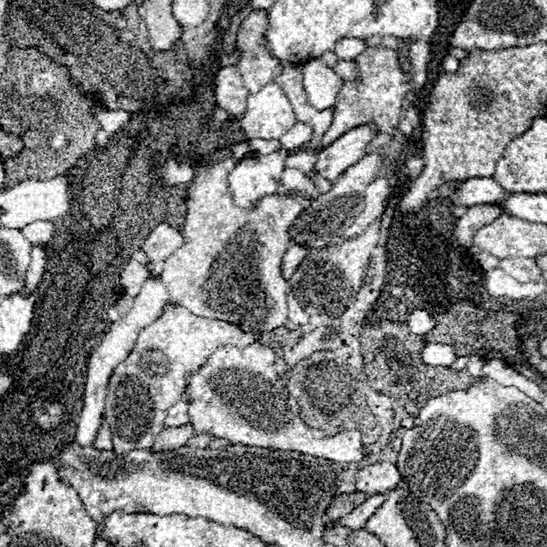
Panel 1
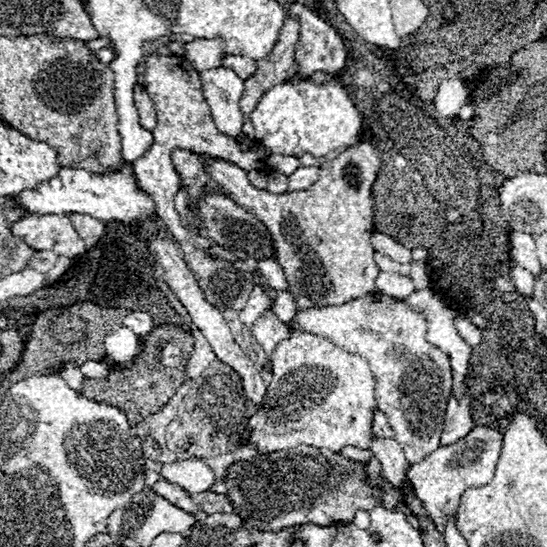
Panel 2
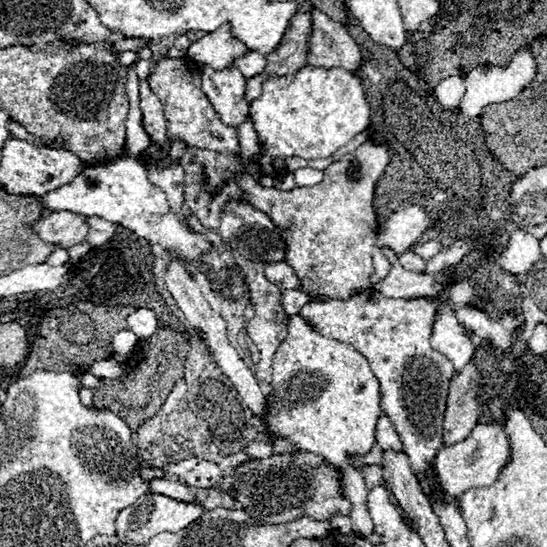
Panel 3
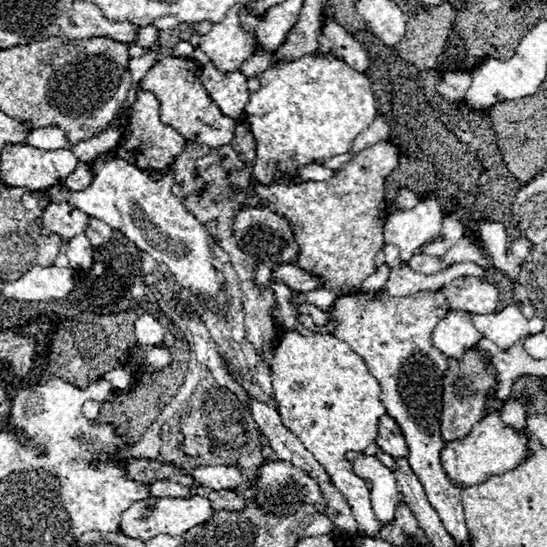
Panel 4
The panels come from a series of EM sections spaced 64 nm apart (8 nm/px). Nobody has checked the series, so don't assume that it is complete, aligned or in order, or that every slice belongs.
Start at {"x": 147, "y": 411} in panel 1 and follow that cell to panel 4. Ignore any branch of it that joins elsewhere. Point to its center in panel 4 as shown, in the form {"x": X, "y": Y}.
{"x": 393, "y": 334}

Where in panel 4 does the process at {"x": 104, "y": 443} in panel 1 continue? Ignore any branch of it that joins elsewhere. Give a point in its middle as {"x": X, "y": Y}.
{"x": 465, "y": 387}

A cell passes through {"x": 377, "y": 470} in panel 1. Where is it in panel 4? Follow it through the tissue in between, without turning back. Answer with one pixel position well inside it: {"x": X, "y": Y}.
{"x": 215, "y": 478}

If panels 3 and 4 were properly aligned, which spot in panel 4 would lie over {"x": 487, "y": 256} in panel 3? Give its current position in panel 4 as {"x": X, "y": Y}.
{"x": 486, "y": 260}

